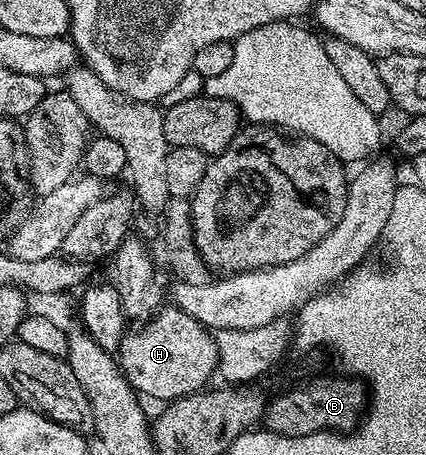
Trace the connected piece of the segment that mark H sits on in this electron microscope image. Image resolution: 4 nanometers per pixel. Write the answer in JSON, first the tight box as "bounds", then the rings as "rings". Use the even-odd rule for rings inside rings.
{"bounds":[115,306,218,400],"rings":[[[162,306],[138,331],[141,331],[138,335],[123,334],[115,352],[121,374],[138,396],[146,400],[182,399],[184,395],[206,390],[210,386],[209,378],[218,374],[217,341],[210,328],[177,307]]]}

